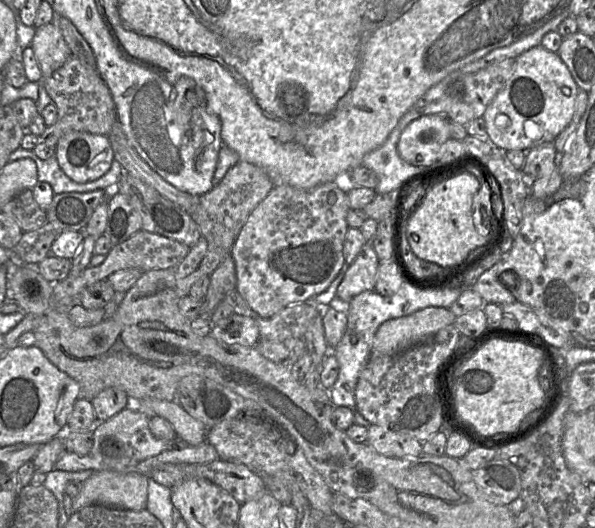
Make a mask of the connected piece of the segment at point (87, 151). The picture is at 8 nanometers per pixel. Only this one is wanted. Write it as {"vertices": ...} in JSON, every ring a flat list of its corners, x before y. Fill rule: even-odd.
{"vertices":[[80,131,61,136,55,147,55,155,60,168,77,183,100,178,114,160,108,136]]}

